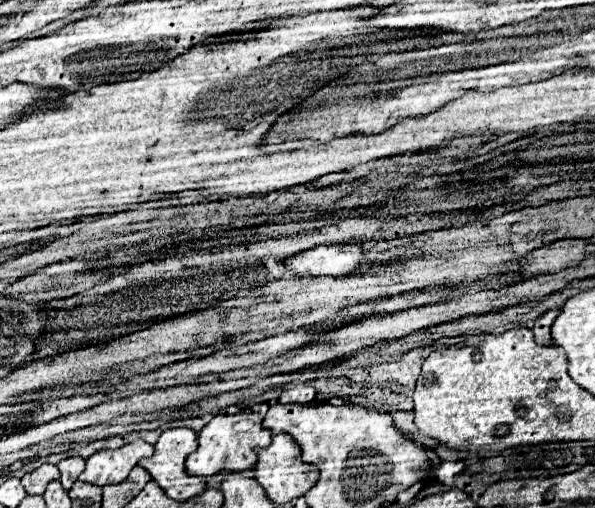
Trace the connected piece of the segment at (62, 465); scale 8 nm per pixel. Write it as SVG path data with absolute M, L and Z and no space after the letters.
M71 456L71 458L63 458L59 464L57 464L59 472L61 472L61 484L65 490L71 488L71 484L77 480L77 476L81 474L81 470L85 468L85 460L81 456Z

